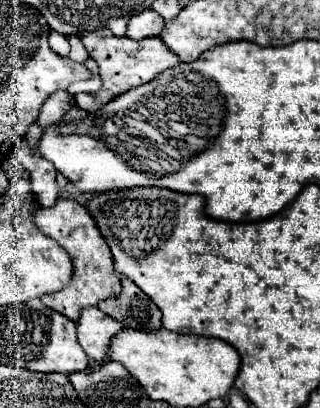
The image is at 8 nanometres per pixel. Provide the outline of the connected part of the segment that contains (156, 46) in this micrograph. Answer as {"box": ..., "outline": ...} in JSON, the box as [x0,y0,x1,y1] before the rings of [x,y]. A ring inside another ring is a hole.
{"box":[74,29,180,111],"outline":[[[106,29],[104,31],[94,31],[94,33],[74,33],[74,35],[80,37],[86,51],[90,53],[90,57],[98,63],[102,83],[104,83],[102,89],[96,91],[96,93],[78,93],[74,97],[76,105],[86,109],[86,111],[98,111],[114,95],[124,93],[124,89],[144,85],[144,83],[152,81],[158,73],[162,73],[168,67],[174,67],[174,65],[180,63],[180,59],[164,45],[164,41],[160,37],[148,37],[148,39],[134,41],[134,39],[128,39],[128,37],[110,35]]]}

